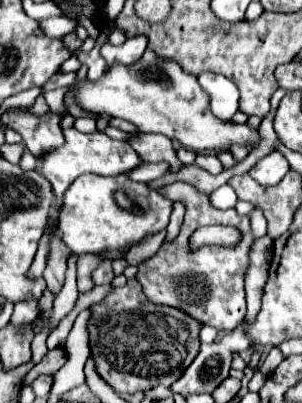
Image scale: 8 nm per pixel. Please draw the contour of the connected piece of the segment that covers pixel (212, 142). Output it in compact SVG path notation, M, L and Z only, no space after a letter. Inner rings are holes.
M146 49L136 65L112 65L112 69L96 81L76 79L70 93L74 93L76 105L84 111L126 119L142 133L162 133L192 151L226 151L234 143L256 145L260 141L258 129L250 129L246 123L234 125L216 119L210 113L208 97L200 89L196 77L180 69L178 61L156 57L152 49Z

